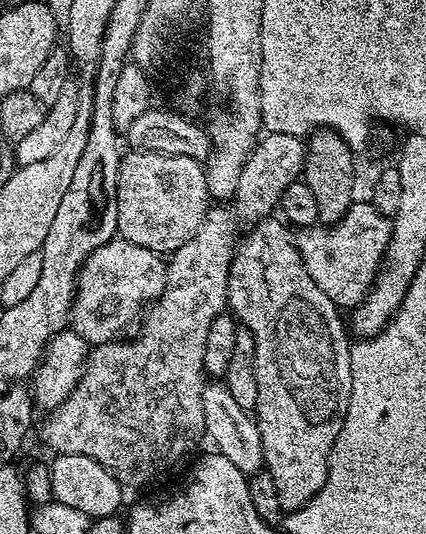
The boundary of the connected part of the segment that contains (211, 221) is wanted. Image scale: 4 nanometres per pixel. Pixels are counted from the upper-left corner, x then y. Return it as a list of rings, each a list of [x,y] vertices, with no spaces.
[[[265,133],[258,140],[243,163],[243,171],[239,171],[239,183],[233,196],[224,203],[214,204],[199,231],[195,231],[195,235],[191,235],[191,239],[168,258],[165,286],[161,296],[144,310],[137,337],[130,341],[108,341],[106,345],[90,348],[80,384],[46,416],[49,418],[41,425],[41,441],[50,449],[50,454],[87,455],[87,459],[103,463],[123,487],[129,488],[130,485],[137,489],[140,485],[151,484],[160,473],[179,464],[200,443],[201,437],[203,441],[206,436],[203,391],[207,384],[203,347],[211,323],[226,312],[229,304],[227,283],[233,252],[242,234],[266,220],[272,214],[269,212],[280,206],[283,191],[302,176],[306,148],[306,142],[295,135]]]

